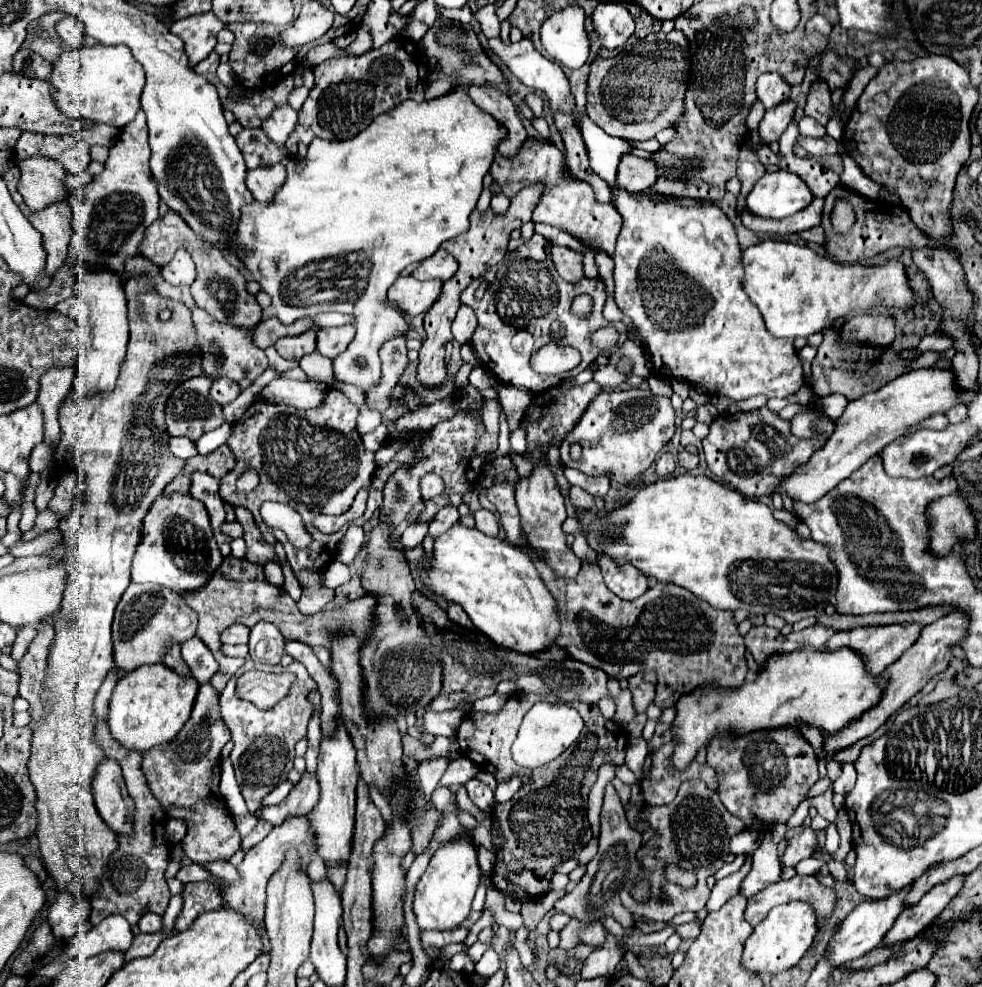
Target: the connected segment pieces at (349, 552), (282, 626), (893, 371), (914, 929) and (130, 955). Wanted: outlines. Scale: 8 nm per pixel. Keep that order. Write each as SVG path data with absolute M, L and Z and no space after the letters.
M349 526L347 534L343 536L343 540L339 542L337 546L337 558L343 562L343 564L351 564L355 560L355 556L359 554L361 546L365 544L365 532L361 526Z
M233 556L223 558L221 566L217 568L217 574L213 574L213 578L209 578L209 582L201 586L201 590L195 590L193 594L185 594L185 602L193 610L197 610L199 614L197 636L209 646L209 650L219 663L219 672L211 678L211 684L219 692L245 663L245 659L227 657L221 651L222 643L219 642L219 636L227 626L235 622L253 626L257 620L269 620L283 632L285 638L293 638L309 646L325 646L325 648L331 648L331 640L337 636L337 632L341 634L343 630L351 630L359 640L367 640L373 628L377 626L377 614L375 614L377 598L373 598L373 594L365 594L363 598L347 602L341 608L329 608L305 616L299 612L297 602L283 588L277 590L277 586L267 582L261 564L253 564L249 560L237 560Z
M827 328L823 332L823 342L817 348L817 356L813 360L813 386L811 388L819 398L837 392L837 394L843 394L847 400L855 400L855 398L861 398L863 394L879 390L881 386L889 384L891 380L895 380L897 376L901 376L905 372L905 366L909 362L899 360L897 354L901 350L913 350L921 338L919 336L899 336L887 348L869 348L869 346L855 344L849 350L839 348L837 340L839 340L839 332L833 328Z
M953 876L943 884L933 886L915 906L909 906L901 912L901 918L893 924L893 928L883 938L883 944L893 946L901 944L905 940L911 940L917 936L917 932L925 930L929 924L935 922L935 918L945 910L945 906L961 892L965 882L965 876Z
M165 930L155 932L155 934L137 934L133 946L125 952L125 960L129 962L129 960L141 958L141 956L151 956L157 950L157 946L161 944L163 938L167 938Z

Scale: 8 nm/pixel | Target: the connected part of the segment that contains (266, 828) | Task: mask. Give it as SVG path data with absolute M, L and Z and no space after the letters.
M259 818L257 820L257 826L255 826L255 830L247 836L247 838L243 838L243 842L241 842L241 848L243 850L249 850L251 846L255 846L255 844L259 844L269 832L273 830L273 826L269 826L269 822L265 822L263 818Z

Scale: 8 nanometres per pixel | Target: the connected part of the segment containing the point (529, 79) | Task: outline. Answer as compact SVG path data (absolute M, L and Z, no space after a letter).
M491 38L489 46L495 50L495 54L507 64L507 68L511 70L513 76L517 76L525 86L531 86L535 90L541 90L549 102L551 102L551 110L563 110L563 112L575 112L575 104L573 98L569 94L569 82L561 70L561 66L557 62L547 60L543 54L539 54L531 42L531 38L523 38L515 44L505 44L501 38Z

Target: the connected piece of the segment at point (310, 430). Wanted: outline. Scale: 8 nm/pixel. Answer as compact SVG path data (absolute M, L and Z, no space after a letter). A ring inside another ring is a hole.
M329 388L325 402L315 410L297 410L297 408L291 408L291 406L281 406L281 404L271 404L271 402L253 402L247 408L247 412L233 424L231 436L227 440L229 448L237 456L237 466L221 480L219 494L221 494L223 502L227 502L231 506L245 506L251 512L259 512L259 506L265 500L281 502L281 504L295 508L301 514L307 530L313 534L313 544L309 546L311 548L309 552L313 552L313 556L317 558L319 552L325 550L329 536L321 534L313 526L313 518L319 516L319 514L341 514L341 512L345 512L351 506L357 490L361 486L365 486L367 478L371 478L371 474L373 474L373 452L369 452L363 446L363 440L361 440L361 436L355 428L357 414L359 414L357 406L351 404L343 396L343 392L333 390L333 388ZM245 468L257 470L257 474L261 478L259 488L253 490L251 494L237 492L237 488L235 488L235 482Z

